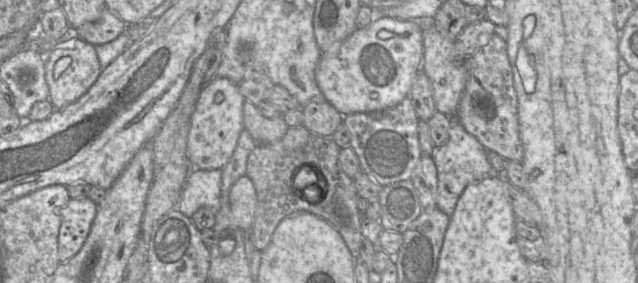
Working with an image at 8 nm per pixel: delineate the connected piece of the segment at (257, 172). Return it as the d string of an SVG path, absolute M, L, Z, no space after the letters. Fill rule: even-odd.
M303 126L288 128L285 136L276 142L258 144L247 159L246 176L254 184L257 206L250 238L255 248L262 252L269 245L277 225L296 212L308 212L321 217L331 224L341 235L351 255L360 260L360 244L363 238L360 212L357 207L358 195L353 179L340 168L338 157L340 148L332 138L315 134ZM303 166L314 168L318 185L313 196L318 201L310 202L293 188L293 177Z

